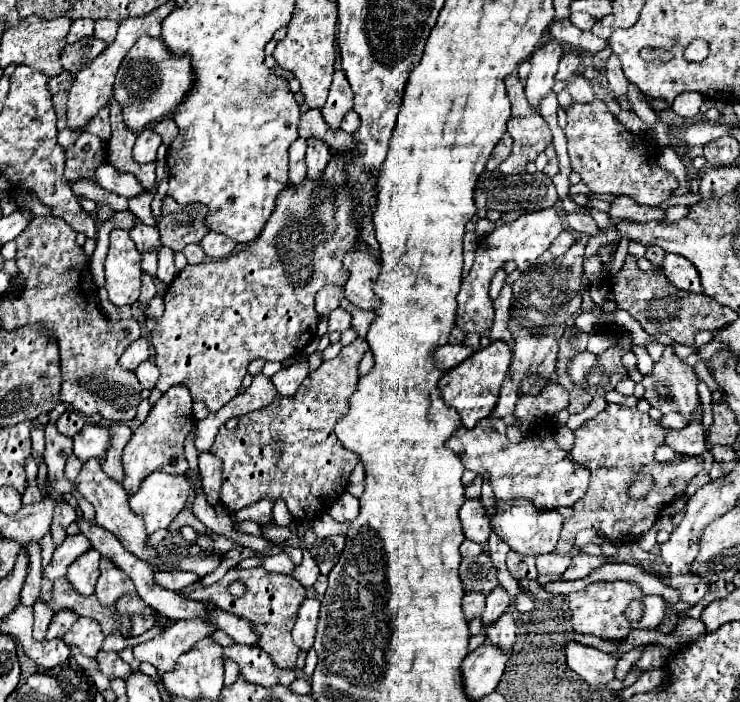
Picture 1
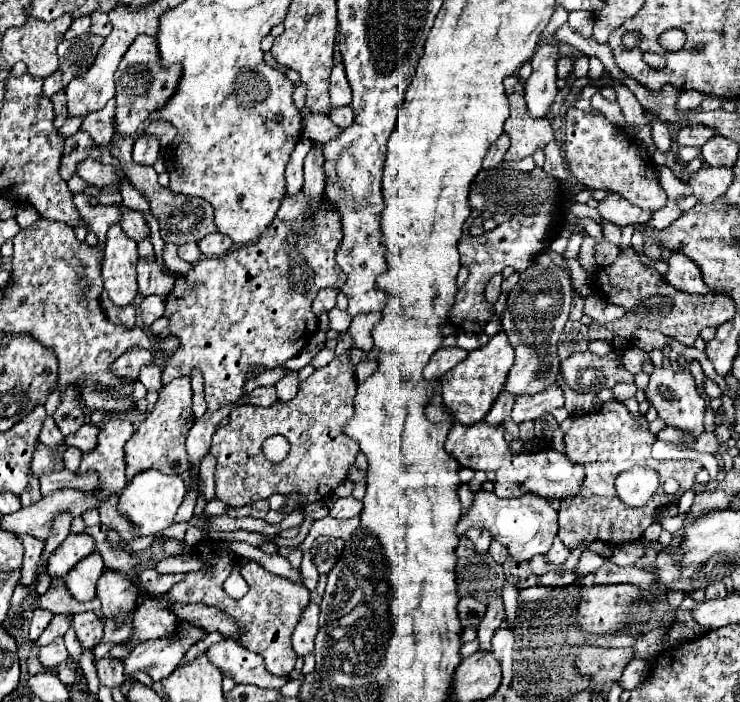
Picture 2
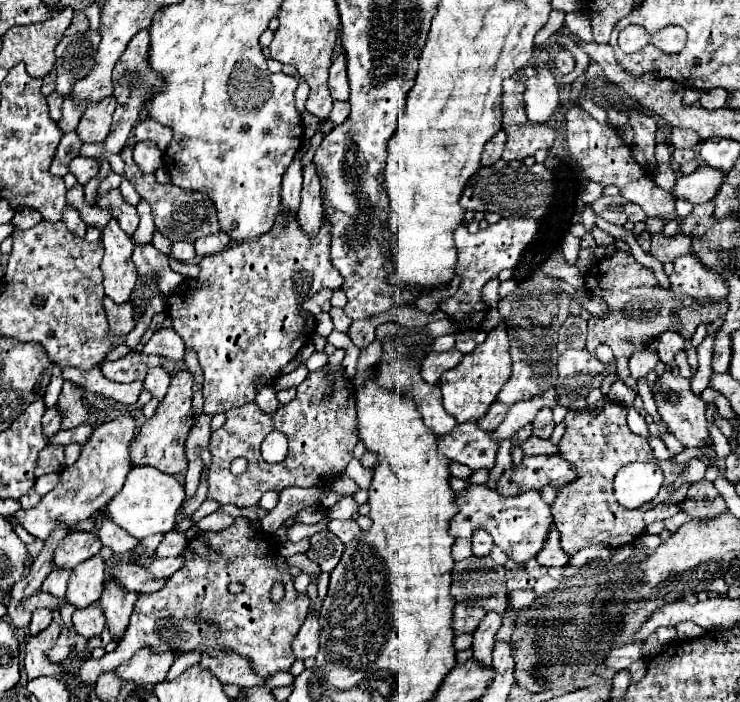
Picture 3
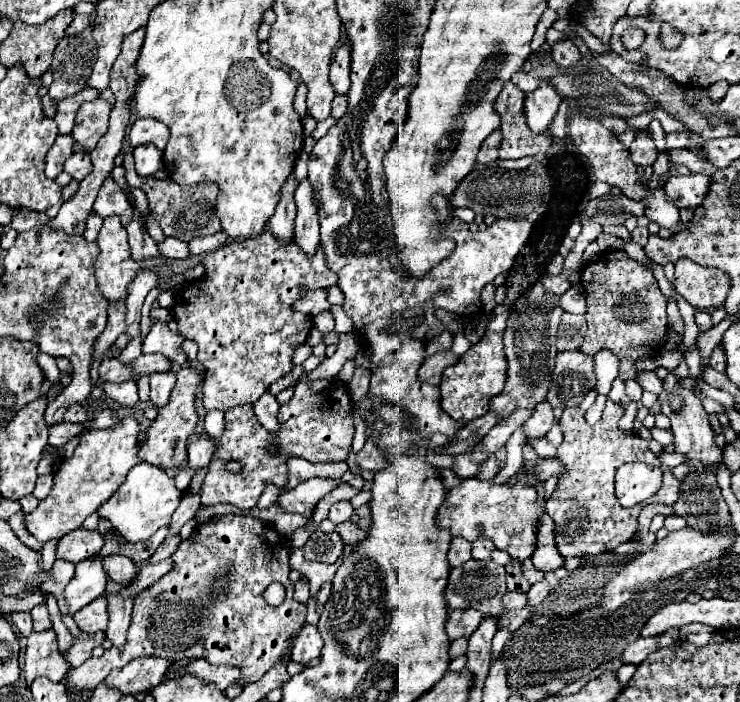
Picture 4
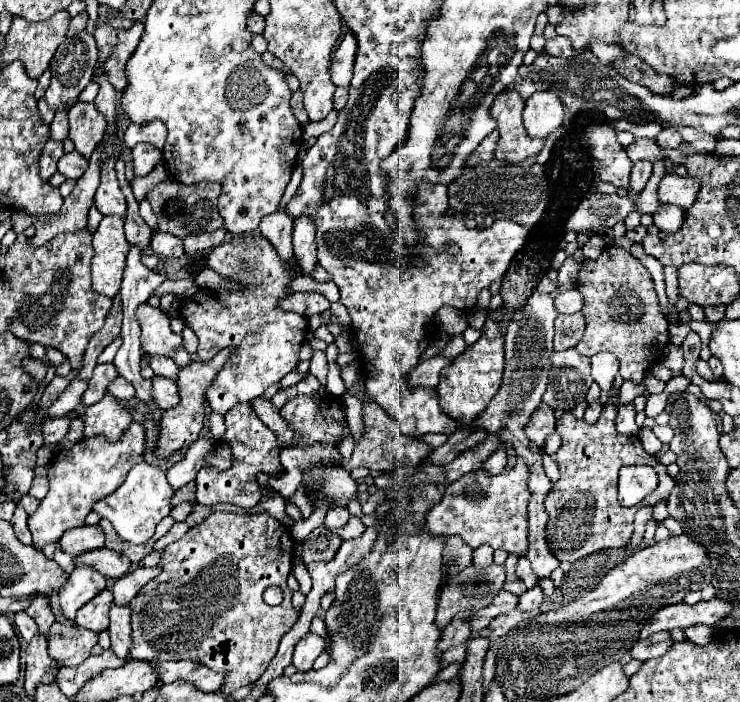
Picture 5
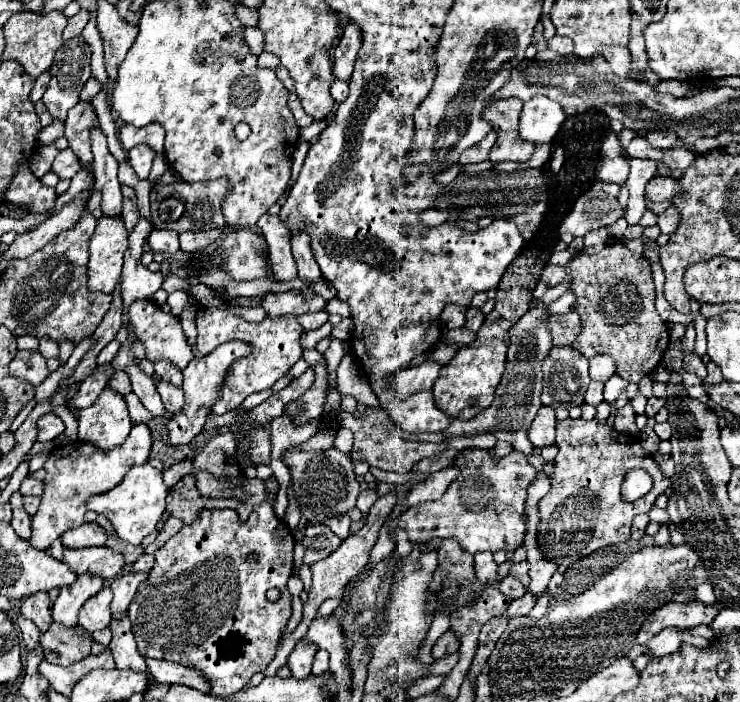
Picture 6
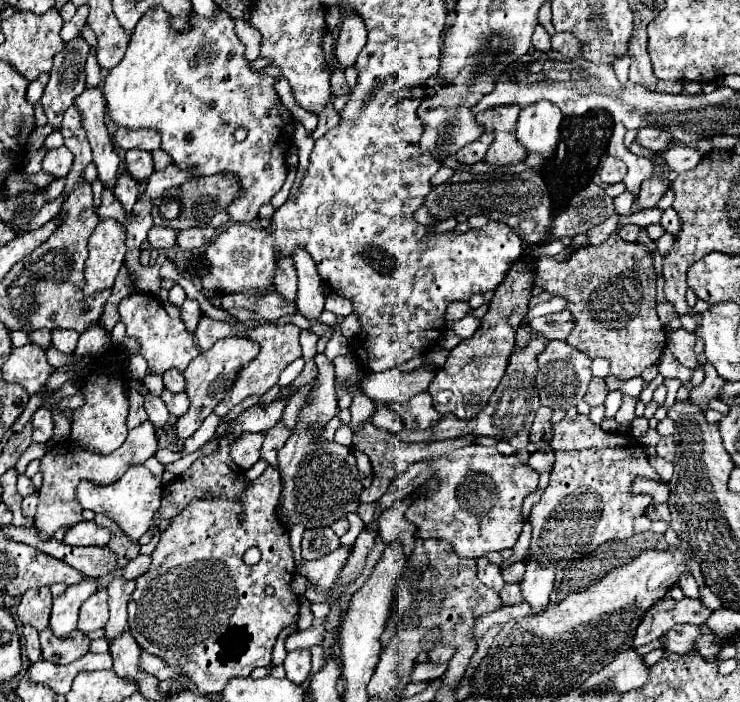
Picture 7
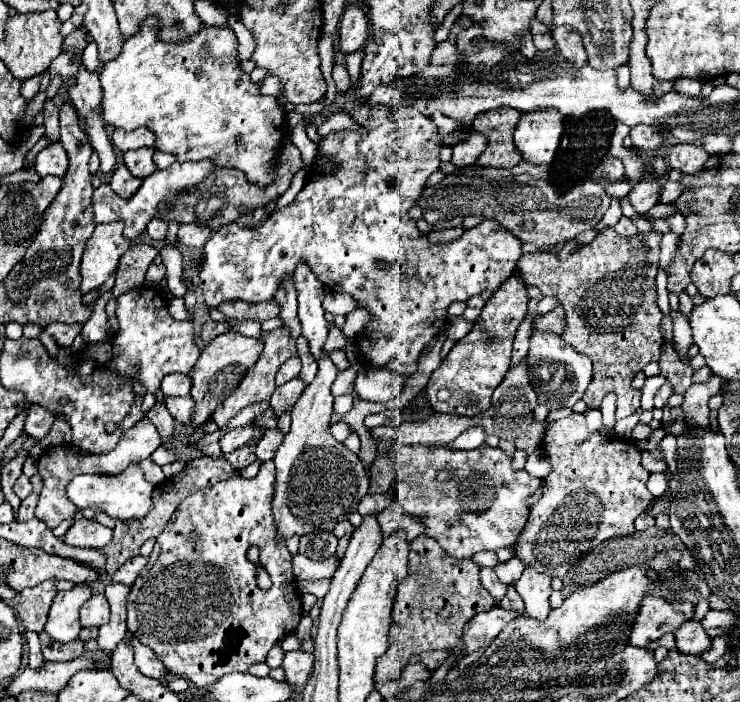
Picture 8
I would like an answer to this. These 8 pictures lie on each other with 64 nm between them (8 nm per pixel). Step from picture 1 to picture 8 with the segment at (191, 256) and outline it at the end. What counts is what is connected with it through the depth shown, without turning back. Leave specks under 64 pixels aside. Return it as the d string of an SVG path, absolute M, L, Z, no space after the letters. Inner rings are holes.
M152 218L152 220L148 222L146 232L150 234L152 240L162 240L162 238L166 236L166 224L164 224L160 218Z

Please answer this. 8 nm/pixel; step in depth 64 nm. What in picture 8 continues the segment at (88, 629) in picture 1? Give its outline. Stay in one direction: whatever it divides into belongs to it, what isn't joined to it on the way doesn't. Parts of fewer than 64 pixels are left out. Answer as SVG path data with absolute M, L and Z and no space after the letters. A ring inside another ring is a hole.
M92 594L90 600L80 608L80 624L82 626L102 626L108 622L110 608L104 594Z

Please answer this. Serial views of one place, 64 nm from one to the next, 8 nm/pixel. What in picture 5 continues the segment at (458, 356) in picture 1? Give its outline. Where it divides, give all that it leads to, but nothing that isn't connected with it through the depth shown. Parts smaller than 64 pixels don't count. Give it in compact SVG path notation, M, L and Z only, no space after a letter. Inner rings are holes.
M442 356L422 360L416 368L412 368L412 372L406 376L406 380L408 380L408 384L412 384L416 388L436 388L440 370L444 366L448 366L448 362L450 360L446 360Z

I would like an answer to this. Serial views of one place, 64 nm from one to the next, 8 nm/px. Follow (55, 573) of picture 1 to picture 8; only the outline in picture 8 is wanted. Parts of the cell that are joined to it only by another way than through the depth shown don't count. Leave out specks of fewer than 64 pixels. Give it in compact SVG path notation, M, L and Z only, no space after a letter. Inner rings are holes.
M86 518L76 520L64 534L64 542L70 546L76 546L76 548L100 550L106 544L110 544L110 540L112 540L110 528L98 524L96 520L86 520Z

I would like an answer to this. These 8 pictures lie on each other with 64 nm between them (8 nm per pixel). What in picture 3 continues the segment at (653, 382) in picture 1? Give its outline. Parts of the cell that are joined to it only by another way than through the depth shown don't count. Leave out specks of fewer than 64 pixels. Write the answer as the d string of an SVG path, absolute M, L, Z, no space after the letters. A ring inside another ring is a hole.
M666 370L656 386L654 386L654 398L656 398L656 406L658 406L658 414L660 418L670 426L670 432L676 436L676 440L680 440L684 444L684 448L698 448L702 452L712 452L712 444L706 444L706 440L710 438L708 432L708 420L706 420L706 404L702 402L702 398L698 398L692 388L688 378L682 378L680 374Z

